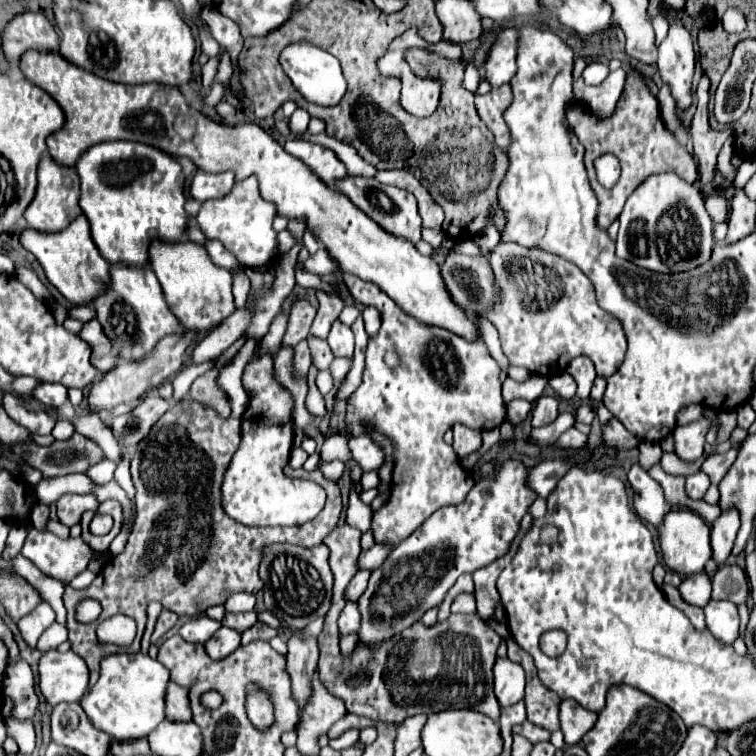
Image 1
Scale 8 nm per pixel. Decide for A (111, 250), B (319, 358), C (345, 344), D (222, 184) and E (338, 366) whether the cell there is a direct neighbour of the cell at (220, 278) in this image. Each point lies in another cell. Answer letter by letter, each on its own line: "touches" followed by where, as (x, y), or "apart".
A: touches (161, 240)
B: apart
C: apart
D: apart
E: apart

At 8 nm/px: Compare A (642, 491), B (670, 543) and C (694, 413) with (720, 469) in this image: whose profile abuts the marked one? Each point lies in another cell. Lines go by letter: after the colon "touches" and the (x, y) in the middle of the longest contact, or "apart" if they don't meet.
A: apart
B: apart
C: apart

